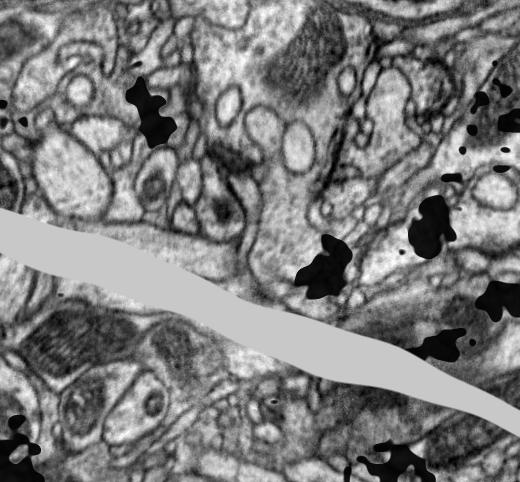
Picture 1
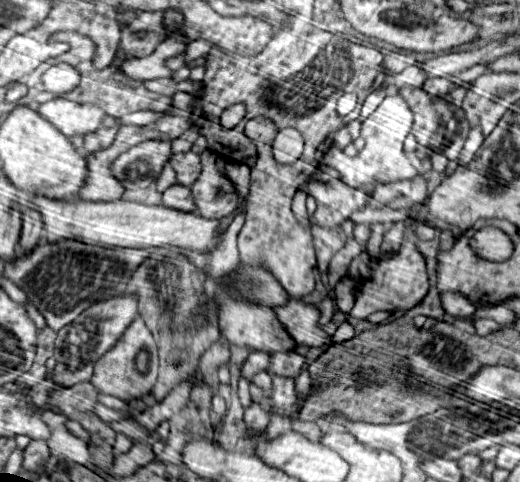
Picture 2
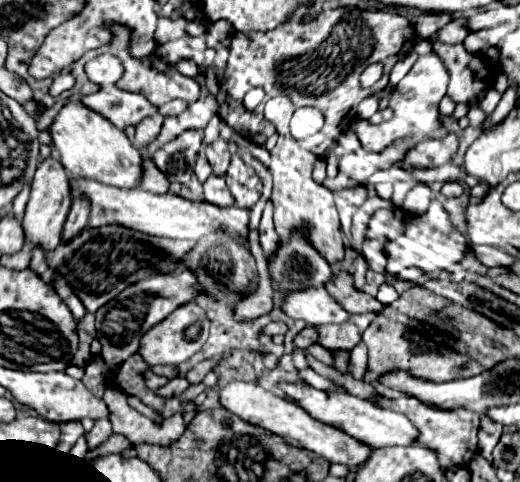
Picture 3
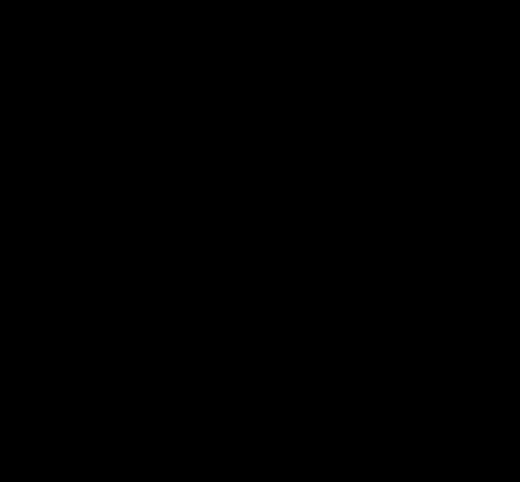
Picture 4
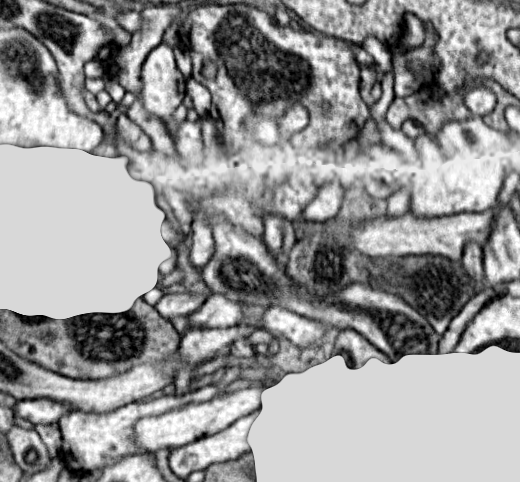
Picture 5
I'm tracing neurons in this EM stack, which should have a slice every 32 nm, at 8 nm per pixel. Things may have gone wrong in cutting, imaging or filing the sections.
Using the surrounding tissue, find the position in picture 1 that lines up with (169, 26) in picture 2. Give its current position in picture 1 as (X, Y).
(156, 13)

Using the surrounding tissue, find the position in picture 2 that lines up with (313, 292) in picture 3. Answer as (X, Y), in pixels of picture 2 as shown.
(263, 315)

